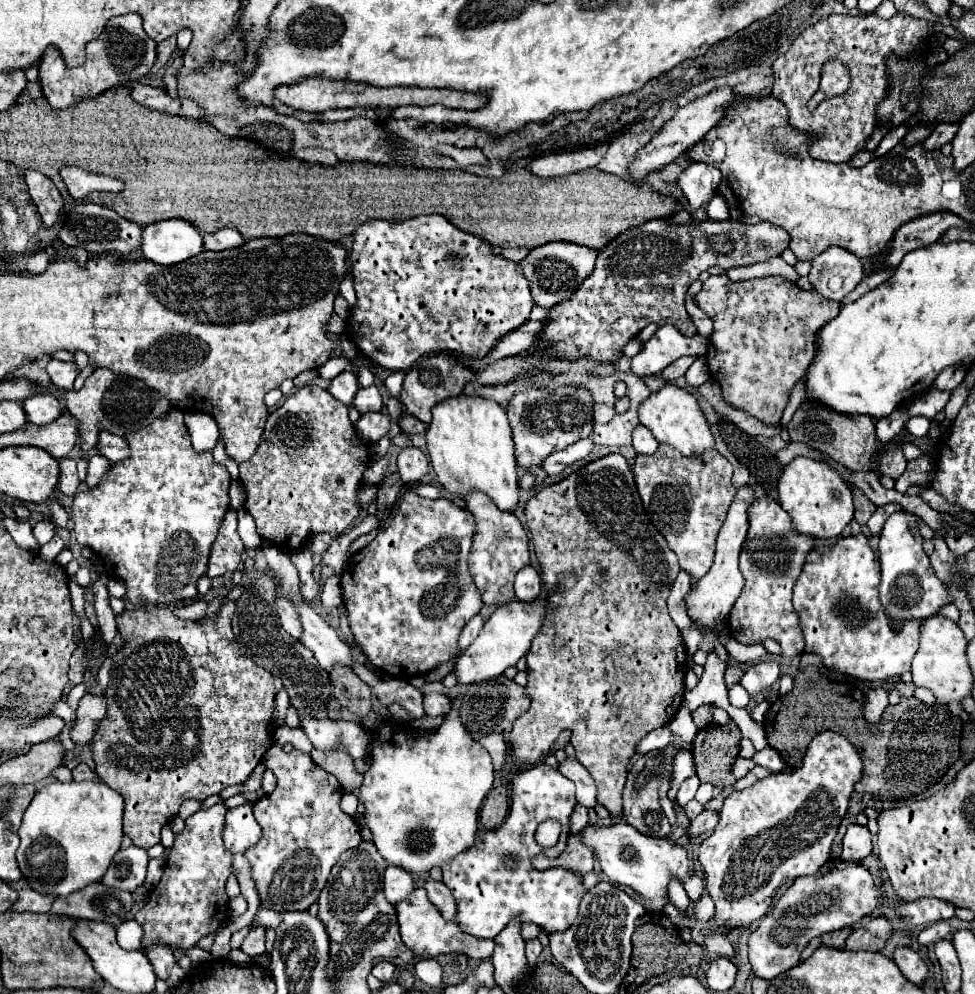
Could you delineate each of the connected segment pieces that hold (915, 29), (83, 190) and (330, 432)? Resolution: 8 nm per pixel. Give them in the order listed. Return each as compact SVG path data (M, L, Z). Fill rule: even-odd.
M896 12L892 18L884 20L878 14L866 14L866 16L844 16L844 14L830 14L820 18L816 24L804 28L800 32L800 36L794 40L794 44L774 60L772 64L772 74L774 74L774 86L772 86L772 96L782 100L790 112L790 124L800 130L800 132L810 132L814 134L812 146L810 146L810 154L814 158L826 160L826 162L848 162L854 154L858 154L860 150L864 150L866 140L872 136L874 128L878 126L878 118L876 118L876 108L878 104L886 98L888 94L888 56L894 54L896 58L906 58L908 54L912 54L914 50L918 50L922 46L922 42L928 42L932 38L932 30L934 30L934 22L928 20L918 20L918 18L910 18L902 12ZM832 58L840 58L844 60L844 64L850 68L850 88L834 98L822 100L820 106L814 112L808 112L808 100L818 92L820 88L820 74L822 74L822 66L826 60Z
M64 166L60 168L60 176L64 184L68 186L72 196L86 196L92 190L106 190L106 192L120 192L124 182L114 176L102 176L94 172L80 170L76 166Z
M310 384L290 394L282 406L270 412L256 454L238 464L240 482L246 492L244 508L254 518L258 534L266 542L290 550L290 546L304 546L310 536L320 530L330 536L340 536L352 528L360 516L360 506L354 496L362 486L362 474L370 464L368 450L368 444L358 438L354 424L348 418L348 406L330 396L330 392Z

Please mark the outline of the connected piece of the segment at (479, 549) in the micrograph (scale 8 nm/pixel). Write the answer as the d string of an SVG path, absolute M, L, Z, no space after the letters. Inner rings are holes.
M470 492L470 496L466 496L464 502L476 520L476 532L468 556L470 576L474 578L474 584L478 586L484 604L506 604L514 600L512 588L516 572L530 564L526 532L512 512L502 512L494 508L490 496L482 496L482 492Z

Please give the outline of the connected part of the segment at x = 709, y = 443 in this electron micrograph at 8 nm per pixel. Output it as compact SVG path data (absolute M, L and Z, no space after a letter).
M664 384L658 392L652 392L652 396L648 396L638 406L638 416L640 422L654 432L658 442L670 444L684 456L700 456L704 450L714 448L714 436L710 432L704 412L698 406L696 396L676 384Z

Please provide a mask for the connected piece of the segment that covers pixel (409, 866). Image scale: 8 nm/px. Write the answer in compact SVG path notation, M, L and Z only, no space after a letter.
M458 694L458 698L452 700L452 708L436 732L416 734L416 736L398 730L392 724L376 722L378 720L376 712L370 712L370 716L362 718L362 724L368 730L372 730L378 724L378 730L374 730L376 738L372 742L372 752L370 752L372 766L364 774L364 782L360 786L360 800L366 806L364 812L366 826L374 836L378 852L390 866L400 866L418 876L426 876L432 866L440 866L442 862L452 860L462 850L474 844L482 802L486 794L492 790L496 780L496 772L488 750L478 742L474 742L460 722L460 706L462 706L462 694Z

